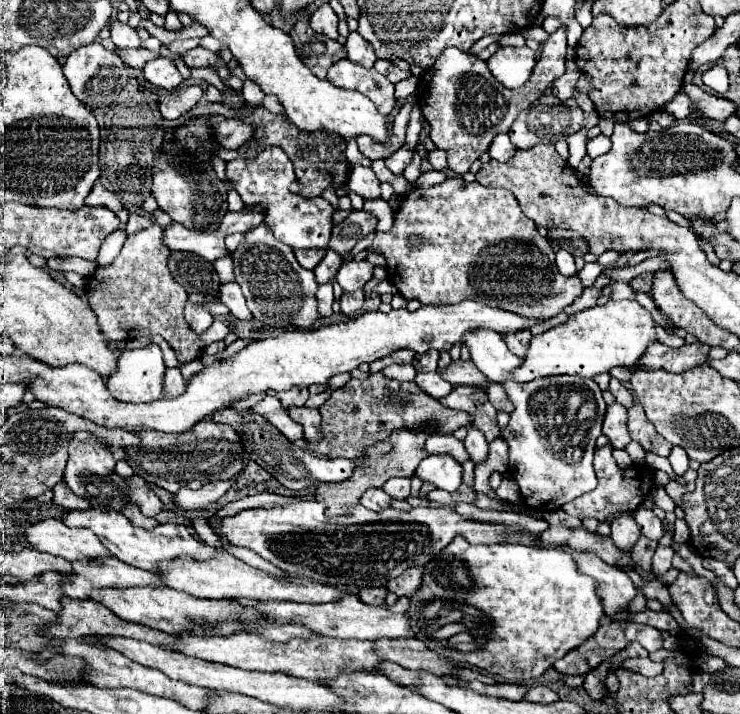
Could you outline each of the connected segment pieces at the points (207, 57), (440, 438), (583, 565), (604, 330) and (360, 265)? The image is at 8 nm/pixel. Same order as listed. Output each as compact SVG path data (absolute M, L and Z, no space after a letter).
M193 48L189 52L183 54L183 62L189 68L207 68L207 66L215 66L217 64L217 54L205 48Z
M433 434L425 442L425 450L429 454L451 454L457 462L469 460L469 454L461 440L453 438L453 434Z
M567 546L563 550L573 554L575 564L579 566L581 574L591 576L595 580L595 588L599 590L599 598L605 608L605 616L611 618L613 614L617 614L619 608L629 606L629 602L635 596L635 586L623 570L615 566L607 566L607 562L603 562L595 554L575 552L575 550L569 550Z
M609 300L605 306L577 312L569 316L565 324L533 336L523 364L515 368L509 378L519 384L559 374L579 374L583 378L593 378L601 372L609 372L609 368L635 364L651 342L657 342L651 314L635 300Z
M349 260L337 272L337 282L345 292L355 292L357 288L365 286L367 280L373 276L373 266L367 260Z

